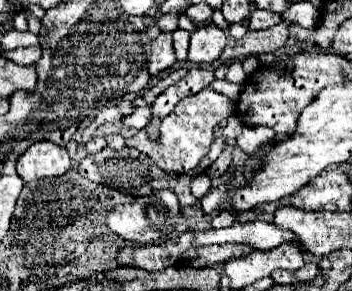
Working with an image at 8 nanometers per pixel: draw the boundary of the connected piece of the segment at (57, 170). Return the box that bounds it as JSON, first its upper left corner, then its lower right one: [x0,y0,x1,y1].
[18,141,70,181]

